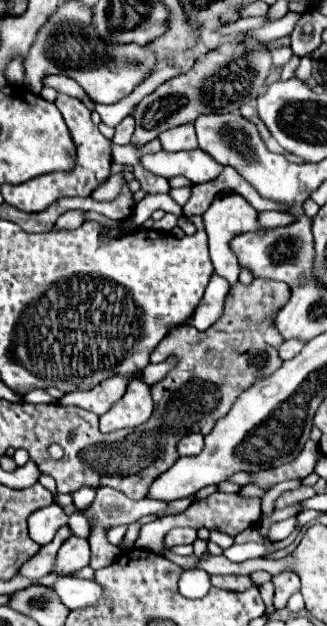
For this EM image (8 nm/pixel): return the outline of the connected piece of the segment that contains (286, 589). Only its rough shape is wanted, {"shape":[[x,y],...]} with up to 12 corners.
{"shape":[[292,570],[272,578],[274,606],[280,610],[300,590],[300,578]]}

